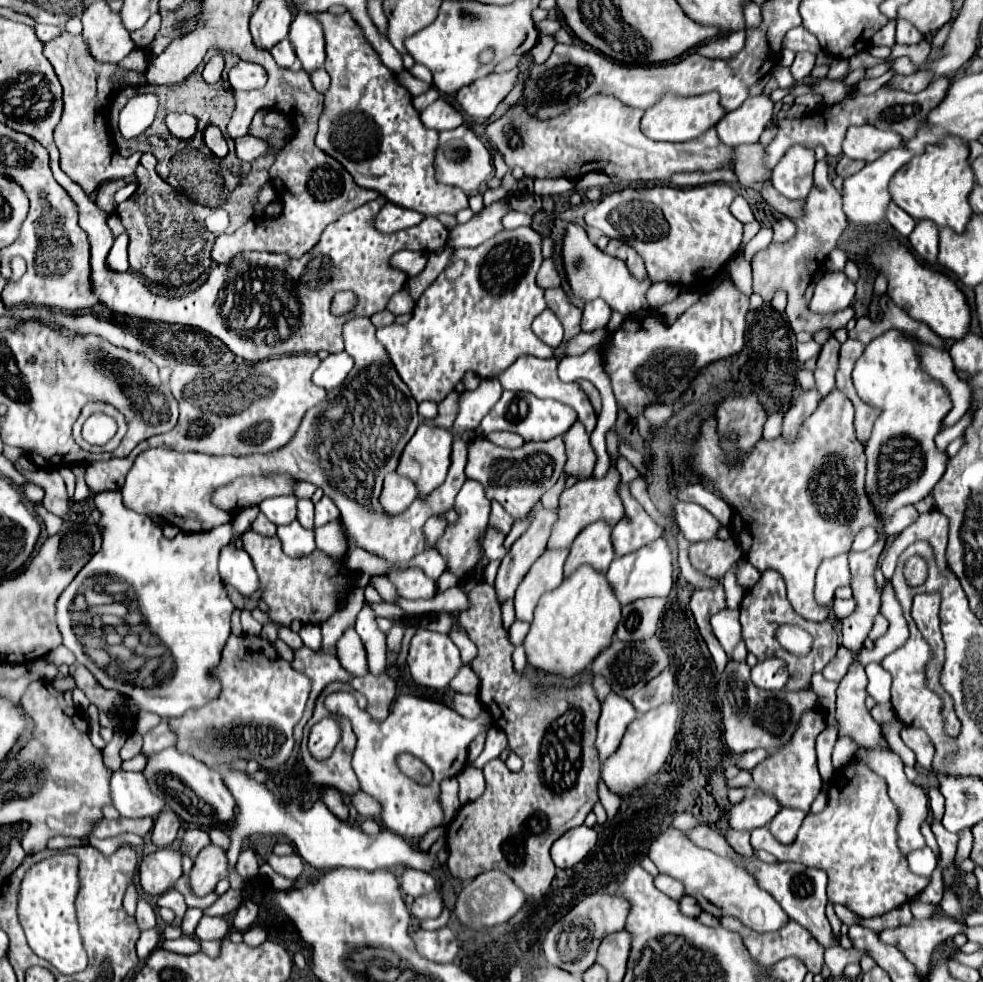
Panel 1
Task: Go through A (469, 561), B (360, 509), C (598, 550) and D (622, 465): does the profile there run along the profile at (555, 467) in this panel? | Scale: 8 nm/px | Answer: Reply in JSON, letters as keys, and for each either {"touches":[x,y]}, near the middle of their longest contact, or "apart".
{"A":{"touches":[481,485]},"B":{"touches":[466,461]},"C":"apart","D":"apart"}

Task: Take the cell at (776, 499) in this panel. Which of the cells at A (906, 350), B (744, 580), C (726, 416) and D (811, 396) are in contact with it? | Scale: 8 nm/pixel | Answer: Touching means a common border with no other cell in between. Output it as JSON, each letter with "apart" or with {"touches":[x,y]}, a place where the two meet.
{"A":{"touches":[865,490]},"B":{"touches":[753,566]},"C":{"touches":[751,448]},"D":{"touches":[801,424]}}

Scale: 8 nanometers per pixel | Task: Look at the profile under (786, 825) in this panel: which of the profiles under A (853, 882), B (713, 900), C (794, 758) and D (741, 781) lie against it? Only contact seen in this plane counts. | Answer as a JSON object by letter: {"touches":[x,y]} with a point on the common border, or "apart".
{"A":{"touches":[794,837]},"B":"apart","C":{"touches":[794,808]},"D":"apart"}

